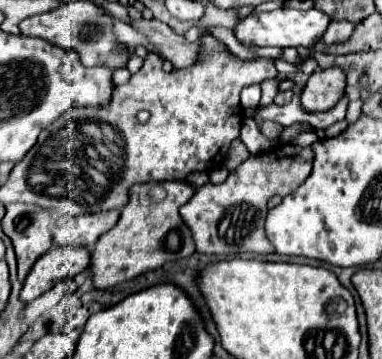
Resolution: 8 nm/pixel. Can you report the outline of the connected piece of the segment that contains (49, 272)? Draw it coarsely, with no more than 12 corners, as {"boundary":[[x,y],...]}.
{"boundary":[[54,247],[30,269],[24,303],[88,267],[86,247]]}

